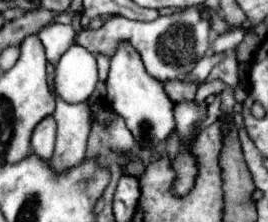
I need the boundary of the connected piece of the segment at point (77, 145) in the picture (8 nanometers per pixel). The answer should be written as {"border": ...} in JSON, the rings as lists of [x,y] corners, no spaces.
{"border":[[[57,99],[53,119],[57,121],[57,143],[55,153],[49,159],[49,167],[53,173],[67,173],[85,159],[85,145],[91,131],[89,105],[71,105],[63,99]]]}

